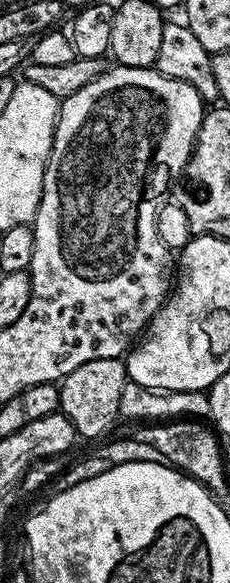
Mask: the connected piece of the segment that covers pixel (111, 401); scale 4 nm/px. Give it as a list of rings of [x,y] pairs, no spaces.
[[[103,357],[99,361],[87,361],[87,365],[79,365],[79,369],[67,373],[67,377],[60,380],[60,414],[68,417],[71,425],[75,425],[82,440],[97,439],[100,435],[107,434],[112,429],[113,422],[119,419],[123,389],[129,382],[124,358]]]

